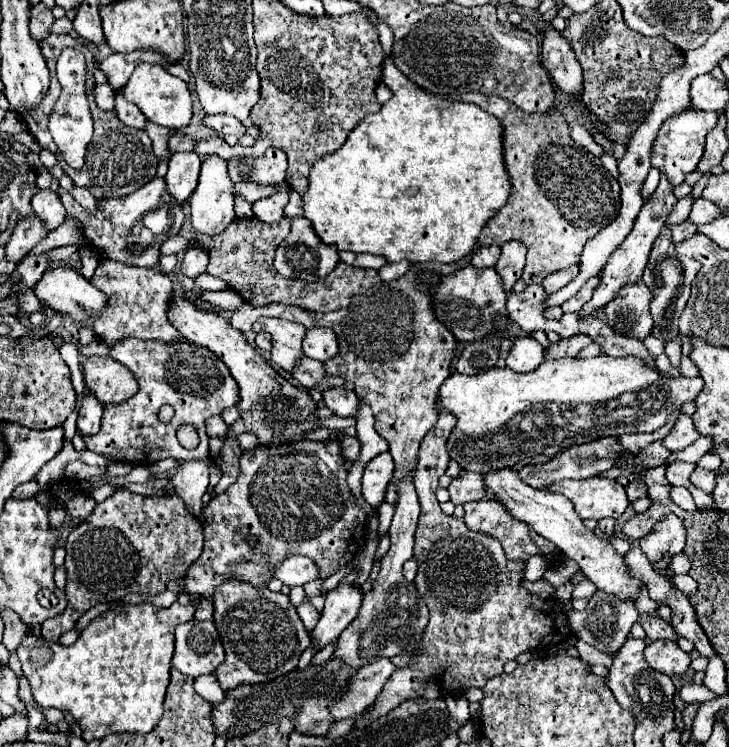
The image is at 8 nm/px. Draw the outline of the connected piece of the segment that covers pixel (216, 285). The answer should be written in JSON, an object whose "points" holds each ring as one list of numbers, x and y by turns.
{"points":[[202,274,194,280,194,284,200,288,200,290,224,290,228,288,226,282,222,282,220,278,214,278,214,276,208,276,208,274]]}

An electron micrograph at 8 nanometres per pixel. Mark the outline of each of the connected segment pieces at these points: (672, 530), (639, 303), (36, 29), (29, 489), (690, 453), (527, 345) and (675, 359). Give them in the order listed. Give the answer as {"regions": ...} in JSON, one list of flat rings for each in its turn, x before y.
{"regions":[[[670,514,664,516,664,520,656,524,654,532,644,536,638,544,646,554,646,558,650,560,650,564,654,564,666,556,680,554,684,550,684,542,686,542,686,530,682,526,682,520]],[[644,282,624,286,616,298,604,306,604,316,608,324,620,330,626,336,646,338,652,330,652,316,650,316,650,302,652,294]],[[36,4,32,6,32,14,30,14,30,32,34,36,34,40,38,44,42,44,46,40,46,36,50,36,50,28,54,24,54,16,50,12,50,8,46,4]],[[30,480,30,482,26,482,26,484,20,484,20,486,12,492,14,498,30,498,30,496,36,496,36,494,38,494,38,484,36,484,36,480]],[[700,436,694,444,690,444,688,448,680,450,680,452,672,452,672,456,666,460,666,464,670,464,674,458,676,460,684,460,684,462,698,462,706,452,710,452,712,448,712,440,708,440,708,436]],[[518,338,506,356,506,366,514,372,532,372,544,362,544,346,532,338]],[[680,338,664,342,664,350,666,350,666,356,670,358,672,366,678,366,680,364]]]}

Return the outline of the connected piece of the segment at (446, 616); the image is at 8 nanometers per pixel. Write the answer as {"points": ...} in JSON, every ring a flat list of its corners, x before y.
{"points":[[440,412,438,422,420,444,414,478,422,506,414,544,414,558,418,562,414,584,430,610,430,622,412,664,396,668,376,704,358,720,356,728,364,728,372,720,386,716,408,698,440,698,470,686,482,688,490,678,504,672,508,660,538,646,556,646,570,634,568,616,554,600,542,602,520,586,524,578,522,562,510,562,494,538,472,532,464,520,442,512,434,492,450,460,448,436,452,428,456,428,456,416]]}

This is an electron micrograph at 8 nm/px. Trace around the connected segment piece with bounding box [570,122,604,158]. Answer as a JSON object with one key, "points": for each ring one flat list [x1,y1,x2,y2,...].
{"points":[[570,122,570,134,572,134,572,138,574,138,580,146,584,146,586,150,590,150,596,158,600,158,600,156,604,154,604,148,602,148,600,144,594,142,594,138,590,136,590,132,588,132,582,124,578,124,578,122]]}

